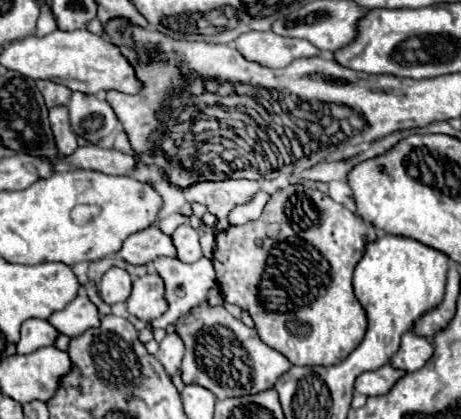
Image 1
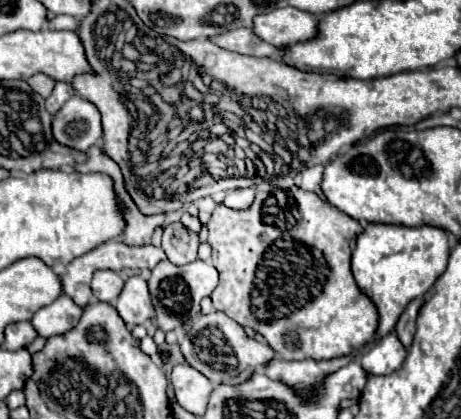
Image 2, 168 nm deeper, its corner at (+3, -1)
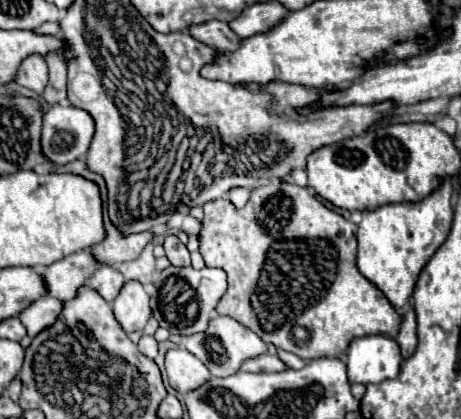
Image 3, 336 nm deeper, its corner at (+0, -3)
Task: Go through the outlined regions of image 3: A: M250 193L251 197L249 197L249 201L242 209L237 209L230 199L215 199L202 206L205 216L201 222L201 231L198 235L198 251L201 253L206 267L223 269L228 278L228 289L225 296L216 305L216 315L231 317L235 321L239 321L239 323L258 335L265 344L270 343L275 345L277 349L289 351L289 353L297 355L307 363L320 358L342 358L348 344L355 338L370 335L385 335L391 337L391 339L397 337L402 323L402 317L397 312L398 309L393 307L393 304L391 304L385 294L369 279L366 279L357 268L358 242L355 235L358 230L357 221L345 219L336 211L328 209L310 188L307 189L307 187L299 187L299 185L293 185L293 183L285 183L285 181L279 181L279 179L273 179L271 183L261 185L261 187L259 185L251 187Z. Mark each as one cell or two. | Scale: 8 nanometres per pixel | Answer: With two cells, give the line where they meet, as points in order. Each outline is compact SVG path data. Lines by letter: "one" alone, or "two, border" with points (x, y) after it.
A: one

